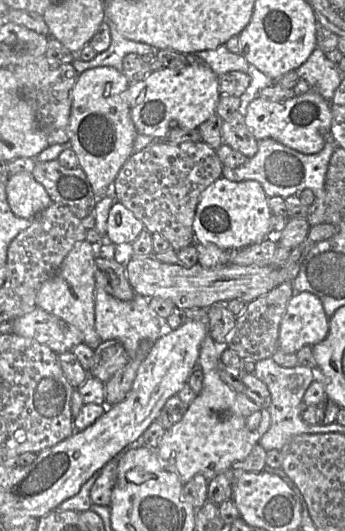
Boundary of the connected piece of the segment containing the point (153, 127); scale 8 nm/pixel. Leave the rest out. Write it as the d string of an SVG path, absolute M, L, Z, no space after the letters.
M206 64L162 68L130 84L128 102L138 134L164 139L172 128L195 129L216 113L220 99L219 76Z

